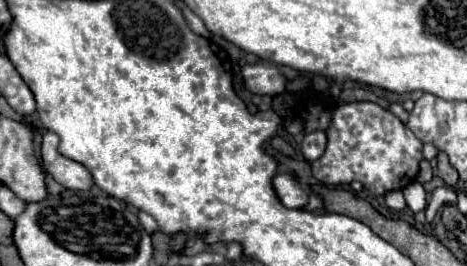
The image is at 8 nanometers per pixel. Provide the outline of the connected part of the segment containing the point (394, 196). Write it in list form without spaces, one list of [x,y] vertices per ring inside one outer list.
[[[390,191],[388,195],[386,195],[386,205],[390,207],[390,209],[404,209],[406,207],[406,201],[404,201],[404,197],[402,197],[402,191]]]

